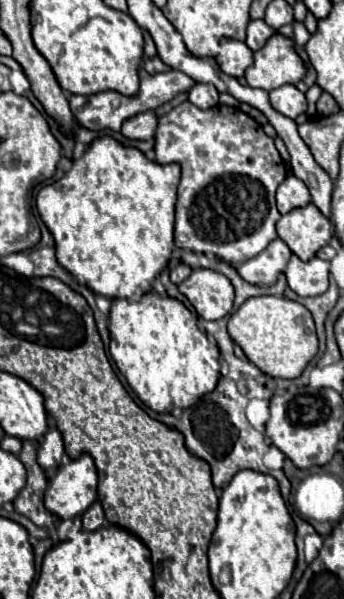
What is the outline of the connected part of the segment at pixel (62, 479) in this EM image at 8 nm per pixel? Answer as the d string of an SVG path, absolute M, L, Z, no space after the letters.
M88 453L62 465L50 479L44 505L60 519L80 517L96 501L98 473Z

